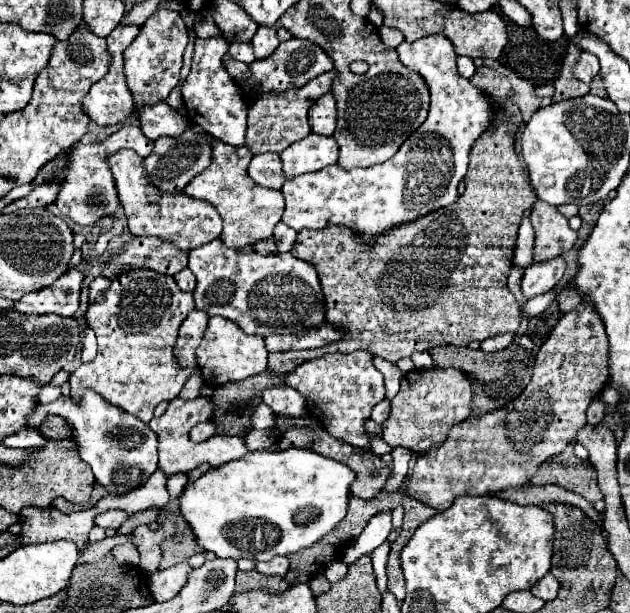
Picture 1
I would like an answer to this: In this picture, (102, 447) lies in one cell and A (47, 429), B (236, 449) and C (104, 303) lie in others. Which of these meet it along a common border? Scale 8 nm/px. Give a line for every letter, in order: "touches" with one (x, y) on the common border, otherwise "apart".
A: touches (63, 419)
B: touches (157, 444)
C: touches (109, 403)

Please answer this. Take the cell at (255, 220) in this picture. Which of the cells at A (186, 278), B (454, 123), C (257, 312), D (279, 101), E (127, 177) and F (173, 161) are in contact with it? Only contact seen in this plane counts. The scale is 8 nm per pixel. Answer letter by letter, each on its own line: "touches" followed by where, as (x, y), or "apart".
A: apart
B: touches (284, 203)
C: touches (226, 245)
D: touches (249, 149)
E: touches (211, 205)
F: touches (207, 166)

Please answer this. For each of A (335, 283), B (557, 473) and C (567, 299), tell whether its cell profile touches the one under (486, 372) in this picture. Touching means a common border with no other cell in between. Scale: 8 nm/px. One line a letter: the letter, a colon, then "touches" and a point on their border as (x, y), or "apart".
A: touches (448, 344)
B: apart
C: apart

